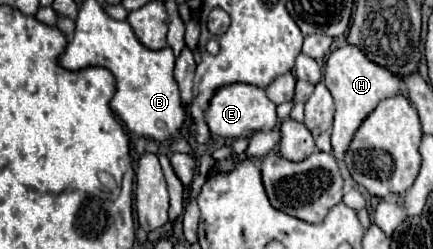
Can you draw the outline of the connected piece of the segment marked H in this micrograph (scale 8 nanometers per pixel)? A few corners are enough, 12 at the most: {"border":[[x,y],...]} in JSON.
{"border":[[346,43],[328,55],[336,105],[332,151],[342,159],[362,117],[400,79]]}

